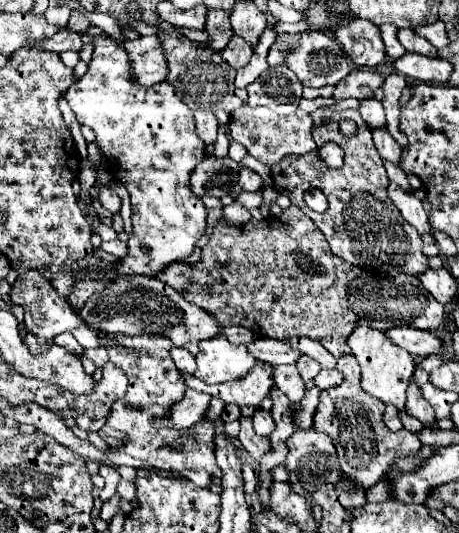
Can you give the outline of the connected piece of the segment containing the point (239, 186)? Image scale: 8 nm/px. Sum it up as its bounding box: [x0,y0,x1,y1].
[230,167,264,201]

